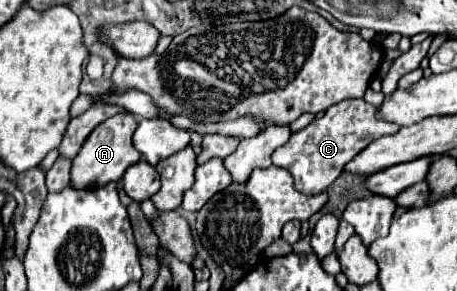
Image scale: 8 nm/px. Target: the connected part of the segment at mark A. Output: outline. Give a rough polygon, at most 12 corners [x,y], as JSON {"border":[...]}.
{"border":[[117,114],[83,142],[71,186],[121,180],[141,160],[137,118]]}

